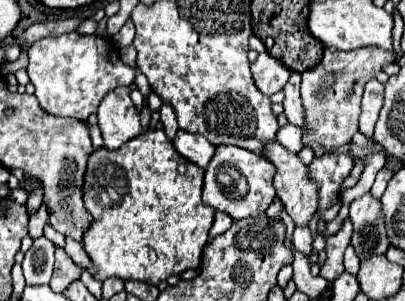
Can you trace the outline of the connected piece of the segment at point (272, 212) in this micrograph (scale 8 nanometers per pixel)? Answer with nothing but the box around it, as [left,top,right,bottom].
[265,197,285,221]

